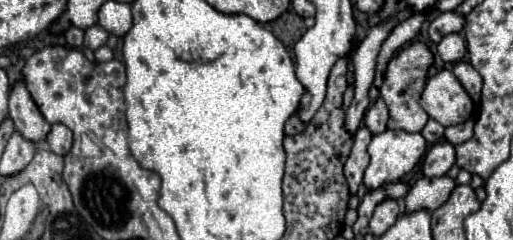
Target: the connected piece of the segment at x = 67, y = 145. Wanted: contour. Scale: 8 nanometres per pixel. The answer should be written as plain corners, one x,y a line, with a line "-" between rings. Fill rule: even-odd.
54,124
52,130
50,130
50,134
48,134
48,138
46,138
48,148
50,148
54,154
60,154
60,156
64,156
64,154
70,152
72,142
74,142
72,130
66,128
64,124

